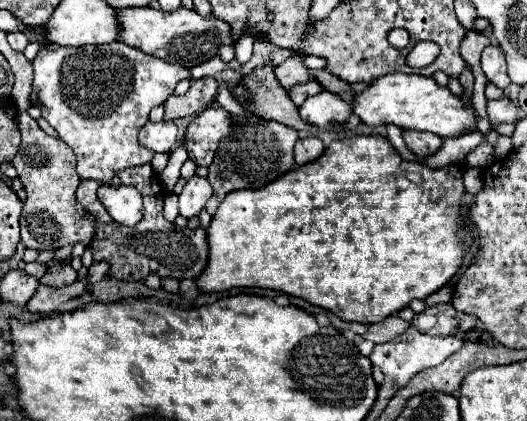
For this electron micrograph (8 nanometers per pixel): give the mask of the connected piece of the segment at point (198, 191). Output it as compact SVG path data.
M192 176L184 184L184 190L180 194L180 216L184 216L184 218L198 216L210 196L212 196L210 182L206 178Z

